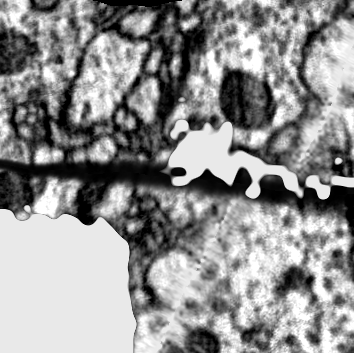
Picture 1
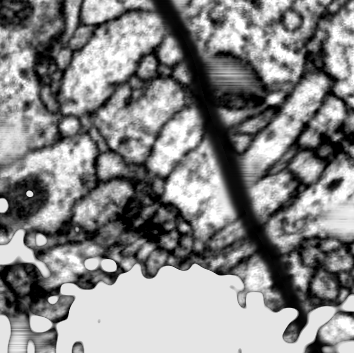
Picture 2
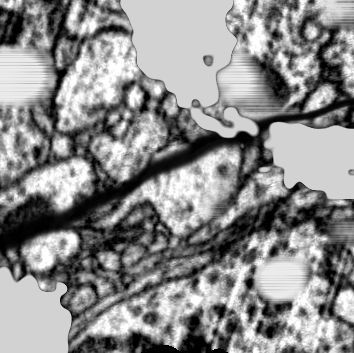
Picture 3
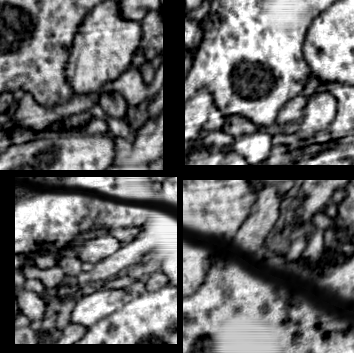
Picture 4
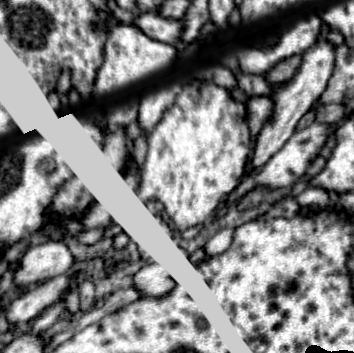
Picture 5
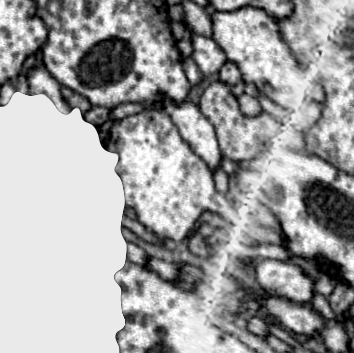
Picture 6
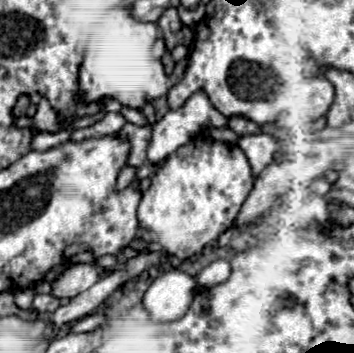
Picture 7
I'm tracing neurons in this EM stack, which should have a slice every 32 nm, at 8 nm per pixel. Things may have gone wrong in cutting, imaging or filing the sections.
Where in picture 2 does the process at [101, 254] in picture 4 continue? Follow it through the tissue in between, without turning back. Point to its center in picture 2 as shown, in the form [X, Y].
[58, 269]

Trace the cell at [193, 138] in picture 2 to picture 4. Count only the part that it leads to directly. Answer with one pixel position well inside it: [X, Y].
[157, 138]

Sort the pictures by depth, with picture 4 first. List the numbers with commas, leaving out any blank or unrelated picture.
4, 7, 1, 5, 6, 3, 2

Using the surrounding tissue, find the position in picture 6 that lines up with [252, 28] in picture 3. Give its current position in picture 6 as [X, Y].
[111, 6]

